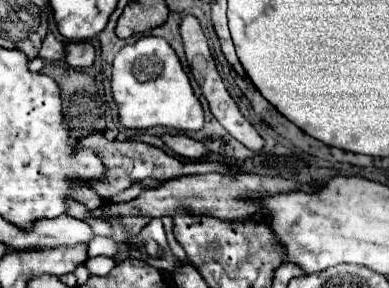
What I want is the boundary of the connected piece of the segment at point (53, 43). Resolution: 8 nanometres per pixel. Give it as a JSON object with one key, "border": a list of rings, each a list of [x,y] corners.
{"border":[[[47,33],[43,37],[37,57],[45,59],[45,61],[61,61],[61,59],[65,59],[65,45],[61,41],[57,41],[53,33]]]}

